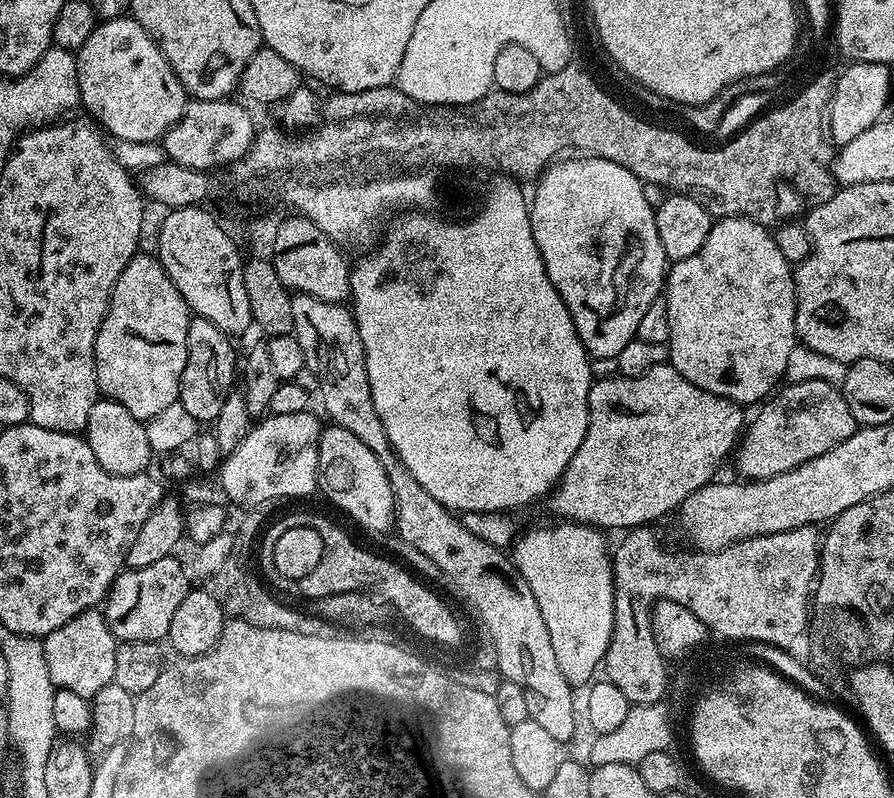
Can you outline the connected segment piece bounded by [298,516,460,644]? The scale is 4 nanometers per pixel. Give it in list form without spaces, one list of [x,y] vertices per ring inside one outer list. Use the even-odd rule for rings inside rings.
[[[328,516],[322,520],[312,520],[312,528],[322,534],[324,549],[322,550],[322,562],[306,574],[306,578],[298,581],[300,592],[304,595],[305,601],[321,600],[327,596],[341,596],[347,592],[363,592],[365,594],[375,594],[385,605],[396,607],[396,612],[417,632],[420,636],[425,636],[428,640],[437,640],[440,644],[456,644],[460,640],[460,624],[456,621],[456,616],[440,601],[440,596],[436,592],[431,592],[427,588],[423,579],[417,578],[403,563],[395,559],[387,560],[384,556],[379,556],[376,552],[371,552],[368,548],[359,548],[338,525]]]

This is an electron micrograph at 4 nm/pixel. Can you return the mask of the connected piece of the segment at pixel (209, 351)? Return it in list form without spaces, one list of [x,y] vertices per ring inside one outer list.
[[[193,315],[186,330],[186,366],[180,379],[180,398],[178,403],[186,406],[189,414],[201,422],[215,422],[222,410],[222,404],[234,390],[238,380],[238,356],[232,349],[233,341],[228,333],[222,331],[214,322]]]

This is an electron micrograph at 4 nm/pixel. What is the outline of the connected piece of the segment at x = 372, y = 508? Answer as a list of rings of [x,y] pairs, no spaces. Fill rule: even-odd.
[[[328,426],[320,435],[318,448],[318,488],[336,508],[341,508],[354,523],[368,532],[392,532],[396,526],[394,490],[390,490],[390,478],[382,470],[382,462],[374,458],[370,446],[354,438],[350,430]]]

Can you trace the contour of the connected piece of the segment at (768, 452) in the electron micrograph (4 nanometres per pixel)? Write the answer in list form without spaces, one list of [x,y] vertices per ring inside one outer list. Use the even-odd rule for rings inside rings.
[[[811,380],[788,384],[760,410],[743,429],[742,439],[734,452],[736,468],[748,482],[769,480],[802,466],[802,462],[810,462],[810,458],[818,458],[826,454],[826,450],[846,442],[858,427],[854,414],[850,414],[850,406],[846,406],[843,391],[830,382]]]

